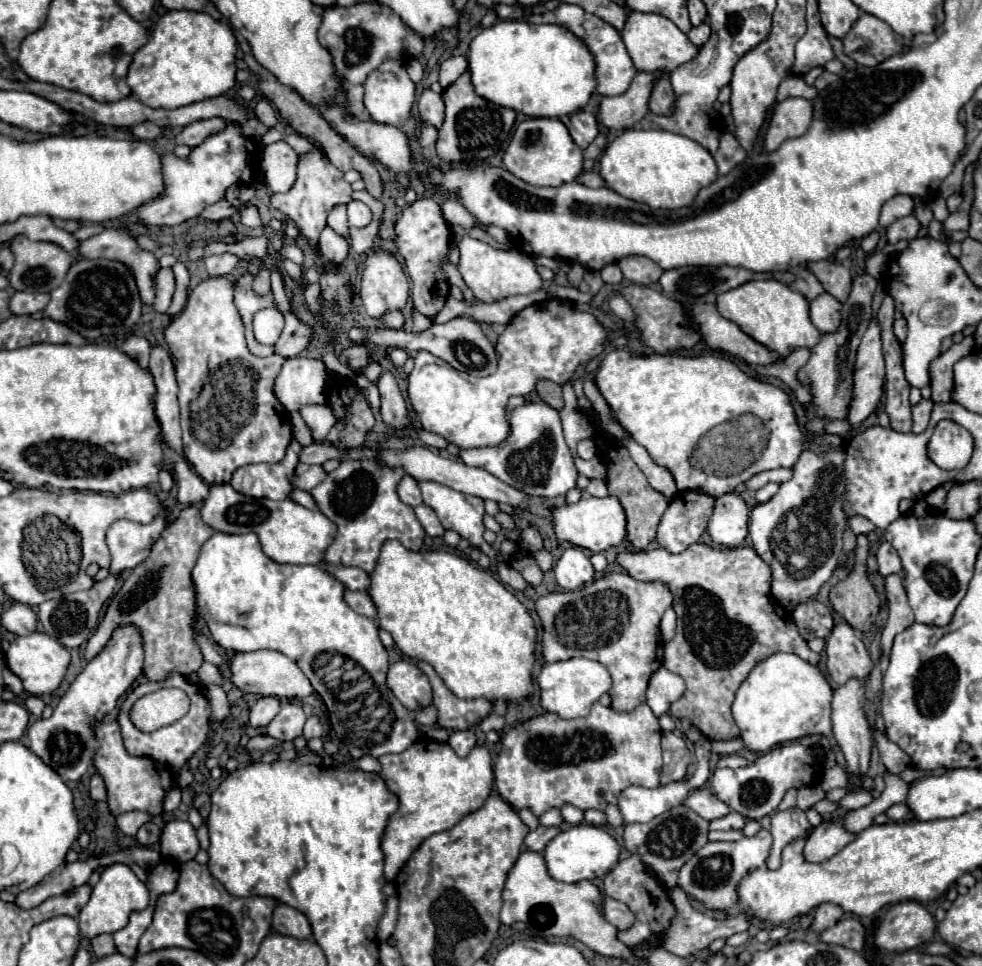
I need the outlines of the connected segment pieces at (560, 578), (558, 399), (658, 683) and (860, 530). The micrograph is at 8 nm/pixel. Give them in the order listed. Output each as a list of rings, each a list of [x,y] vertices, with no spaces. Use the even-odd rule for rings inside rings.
[[[566,548],[554,566],[556,582],[566,590],[578,590],[594,580],[594,568],[588,554],[582,548]]]
[[[540,380],[540,382],[536,384],[536,392],[538,392],[538,396],[540,396],[546,404],[550,404],[552,408],[556,408],[556,410],[562,410],[562,408],[564,408],[562,386],[560,386],[560,384],[556,384],[556,382],[552,382],[552,380]]]
[[[656,670],[648,684],[646,702],[656,716],[662,716],[670,710],[672,702],[676,702],[684,694],[684,690],[684,680],[678,674],[672,674],[668,670]]]
[[[852,516],[850,518],[850,528],[854,530],[854,534],[868,534],[876,526],[872,526],[872,522],[868,522],[868,518],[864,518],[864,516]]]

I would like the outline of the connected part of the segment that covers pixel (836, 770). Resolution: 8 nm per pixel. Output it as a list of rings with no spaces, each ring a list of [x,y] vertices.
[[[834,766],[830,770],[822,772],[822,780],[820,780],[820,788],[824,792],[832,790],[832,788],[844,788],[848,784],[848,778],[844,774],[844,770],[840,766]]]

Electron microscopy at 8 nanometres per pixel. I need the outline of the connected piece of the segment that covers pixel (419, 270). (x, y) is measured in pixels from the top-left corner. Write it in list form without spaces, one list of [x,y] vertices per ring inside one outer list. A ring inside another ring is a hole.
[[[420,198],[414,204],[408,204],[396,222],[396,250],[404,258],[406,274],[412,280],[413,310],[423,314],[432,322],[444,308],[444,302],[450,292],[450,284],[442,270],[442,264],[448,262],[450,242],[452,242],[452,232],[442,216],[436,198]]]

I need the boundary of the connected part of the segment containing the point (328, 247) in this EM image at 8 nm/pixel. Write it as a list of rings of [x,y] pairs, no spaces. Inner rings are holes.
[[[326,226],[320,234],[320,244],[318,244],[322,256],[332,262],[332,264],[344,264],[346,256],[348,256],[348,242],[344,236],[336,234],[330,226]]]

